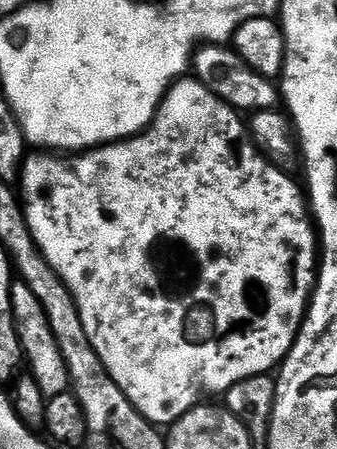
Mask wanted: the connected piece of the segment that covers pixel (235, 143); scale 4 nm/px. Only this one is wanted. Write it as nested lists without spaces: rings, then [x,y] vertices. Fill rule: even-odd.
[[[179,79],[172,84],[151,124],[143,132],[125,141],[113,141],[109,145],[79,151],[74,155],[56,155],[51,151],[28,152],[23,158],[17,182],[29,231],[43,258],[69,287],[85,327],[85,335],[89,335],[89,343],[93,343],[93,351],[97,351],[113,383],[121,387],[125,399],[129,399],[135,410],[156,427],[174,425],[181,415],[200,404],[201,399],[206,398],[203,397],[206,393],[226,394],[228,389],[241,383],[241,379],[270,374],[282,365],[307,316],[311,294],[315,291],[317,262],[321,257],[317,248],[317,225],[300,182],[298,185],[287,174],[290,172],[264,156],[249,132],[248,122],[234,107],[213,95],[213,91],[209,91],[209,87],[202,85],[199,80],[187,80]]]

